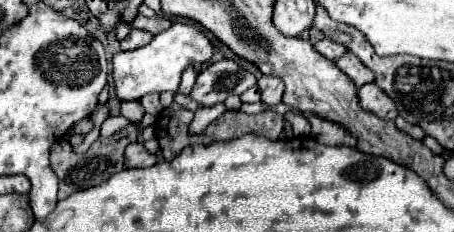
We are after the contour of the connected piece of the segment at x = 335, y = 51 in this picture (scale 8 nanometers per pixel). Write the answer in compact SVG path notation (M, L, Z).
M323 38L323 40L319 40L317 44L315 44L315 50L317 52L321 52L323 56L327 56L329 60L337 60L339 56L343 56L345 54L345 46L343 44L337 44L337 42L333 42L333 40L329 40L329 38Z

